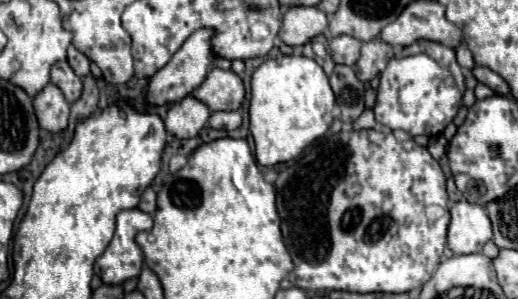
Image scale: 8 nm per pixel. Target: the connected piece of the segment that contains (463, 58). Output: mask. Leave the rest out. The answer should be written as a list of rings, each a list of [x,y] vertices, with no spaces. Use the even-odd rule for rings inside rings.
[[[462,43],[458,49],[456,49],[456,53],[458,53],[458,63],[464,67],[464,69],[474,69],[476,67],[476,63],[474,63],[474,55],[470,53],[470,49]]]

